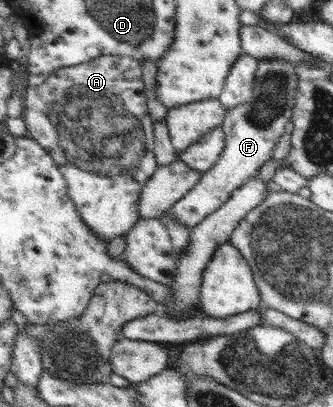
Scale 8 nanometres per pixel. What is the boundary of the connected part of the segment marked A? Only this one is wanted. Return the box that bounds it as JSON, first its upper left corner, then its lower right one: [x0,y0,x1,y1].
[22,55,159,242]

